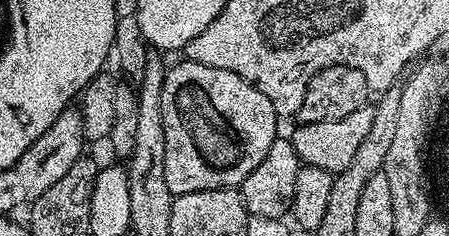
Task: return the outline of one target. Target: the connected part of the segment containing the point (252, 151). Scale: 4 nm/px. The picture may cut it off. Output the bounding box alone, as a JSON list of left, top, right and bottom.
[161,59,280,197]

